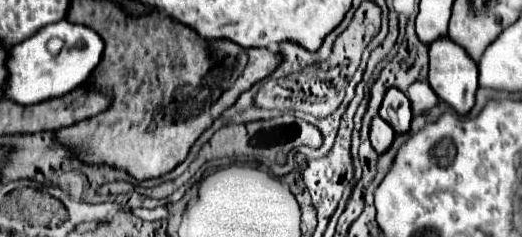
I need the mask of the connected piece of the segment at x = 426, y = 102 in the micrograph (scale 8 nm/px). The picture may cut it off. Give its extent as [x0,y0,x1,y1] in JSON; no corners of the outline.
[407,82,439,114]

